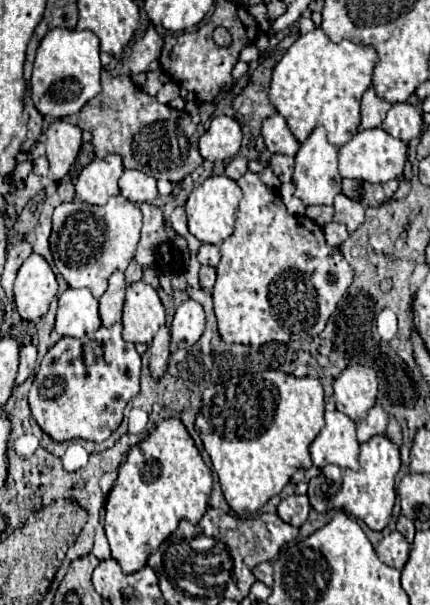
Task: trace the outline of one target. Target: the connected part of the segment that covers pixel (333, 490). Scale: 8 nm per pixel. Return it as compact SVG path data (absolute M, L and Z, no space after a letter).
M386 436L370 438L366 444L360 445L359 463L358 470L326 466L320 476L312 478L308 482L310 506L320 514L326 514L326 510L344 510L346 514L360 518L370 530L384 530L396 500L394 480L400 470L398 446L392 446Z

